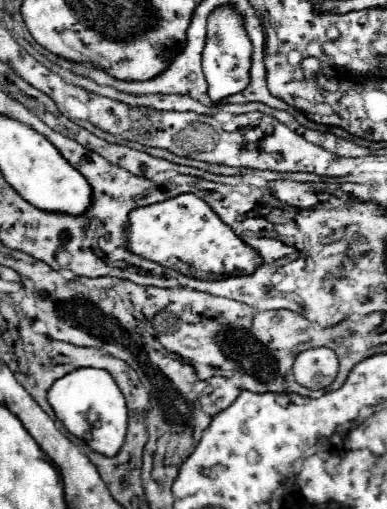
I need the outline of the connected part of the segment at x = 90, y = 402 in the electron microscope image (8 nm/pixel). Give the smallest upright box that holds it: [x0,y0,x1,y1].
[49,368,127,456]

